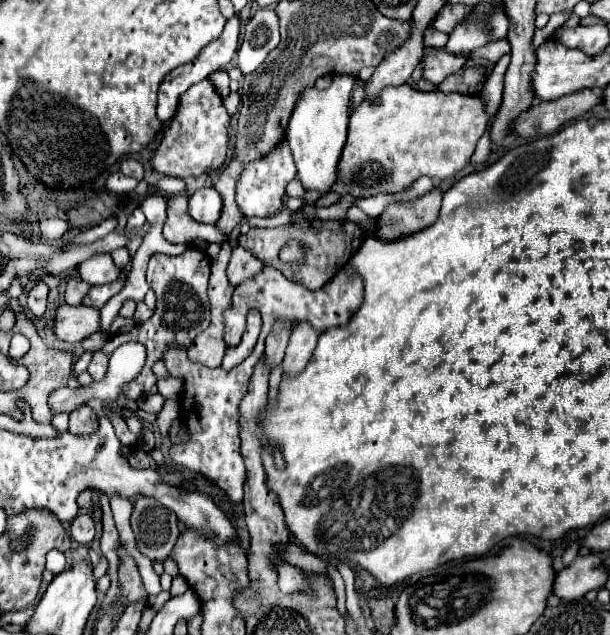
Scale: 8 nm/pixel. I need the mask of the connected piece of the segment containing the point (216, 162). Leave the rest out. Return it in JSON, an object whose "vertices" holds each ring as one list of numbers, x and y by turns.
{"vertices":[[204,79,192,85,186,93,180,95,178,109,170,123,164,127,164,137,158,149,154,151,150,163,152,169,160,175,170,177,198,177,202,173,210,173,222,167,228,153,228,129,230,129,230,115,222,105,222,97,214,89,214,85]]}

